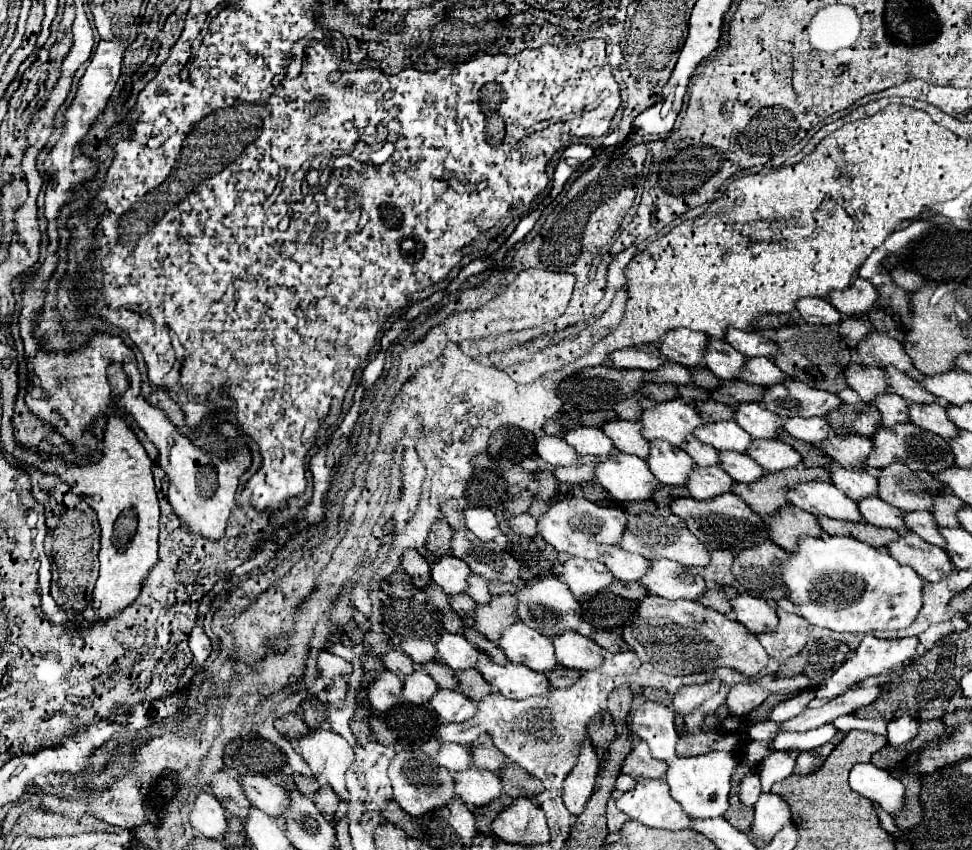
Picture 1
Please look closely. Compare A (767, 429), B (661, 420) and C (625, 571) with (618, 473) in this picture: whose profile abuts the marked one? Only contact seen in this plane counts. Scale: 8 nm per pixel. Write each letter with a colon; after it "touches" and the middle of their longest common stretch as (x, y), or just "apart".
A: apart
B: apart
C: apart

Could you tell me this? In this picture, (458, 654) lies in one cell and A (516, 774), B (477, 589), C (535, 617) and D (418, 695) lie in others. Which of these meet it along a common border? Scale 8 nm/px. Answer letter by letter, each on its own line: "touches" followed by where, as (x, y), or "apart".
A: apart
B: apart
C: apart
D: apart

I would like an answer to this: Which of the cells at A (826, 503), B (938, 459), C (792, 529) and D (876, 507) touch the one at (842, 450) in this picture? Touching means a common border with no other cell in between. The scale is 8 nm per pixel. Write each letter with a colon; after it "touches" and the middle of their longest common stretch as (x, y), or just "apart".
A: apart
B: touches (871, 453)
C: apart
D: apart

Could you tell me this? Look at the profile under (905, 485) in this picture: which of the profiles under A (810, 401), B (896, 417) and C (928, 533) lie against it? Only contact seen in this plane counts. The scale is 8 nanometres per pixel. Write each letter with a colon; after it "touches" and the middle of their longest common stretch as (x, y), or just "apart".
A: apart
B: apart
C: touches (917, 510)

